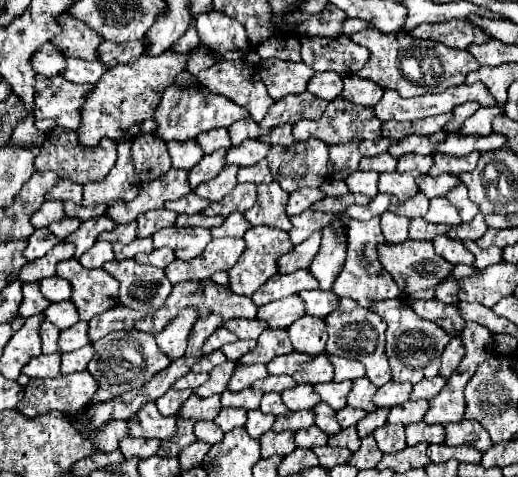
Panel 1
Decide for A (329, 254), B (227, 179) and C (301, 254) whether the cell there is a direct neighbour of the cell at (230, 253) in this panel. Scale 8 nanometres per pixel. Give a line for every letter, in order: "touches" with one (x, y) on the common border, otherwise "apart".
A: apart
B: apart
C: apart

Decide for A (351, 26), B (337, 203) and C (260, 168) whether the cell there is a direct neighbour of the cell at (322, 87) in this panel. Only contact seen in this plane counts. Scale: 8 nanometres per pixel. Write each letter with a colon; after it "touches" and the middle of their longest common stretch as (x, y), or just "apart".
A: apart
B: apart
C: apart

